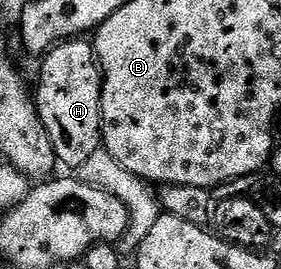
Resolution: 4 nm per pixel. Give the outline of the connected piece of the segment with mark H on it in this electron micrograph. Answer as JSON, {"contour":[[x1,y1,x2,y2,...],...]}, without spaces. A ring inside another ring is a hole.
{"contour":[[82,37,72,38,52,46,42,62,39,87,33,90,35,110,45,132,49,132,56,159,62,165,64,162,67,166,78,168,93,152,100,150,103,141,103,72,95,57,95,47]]}

